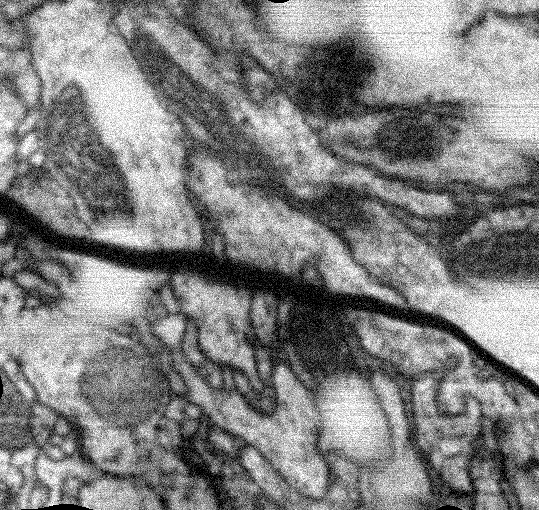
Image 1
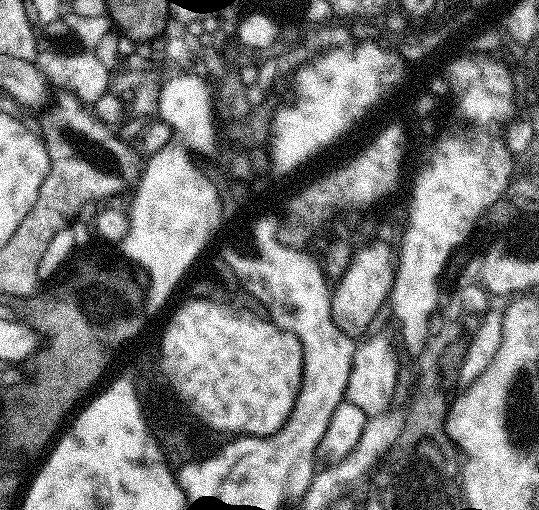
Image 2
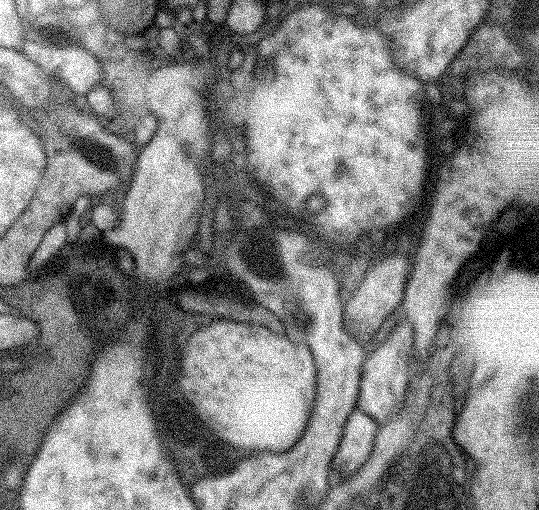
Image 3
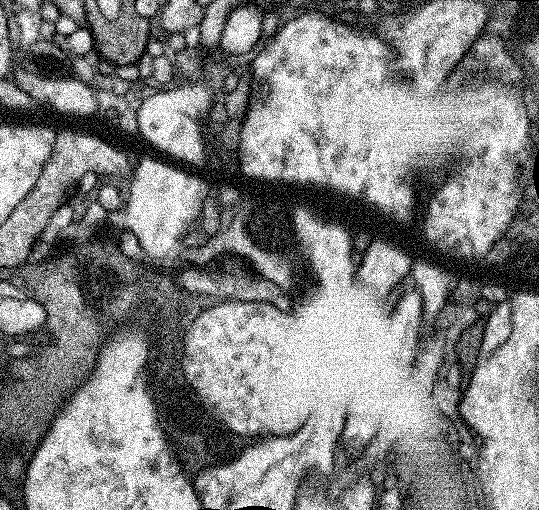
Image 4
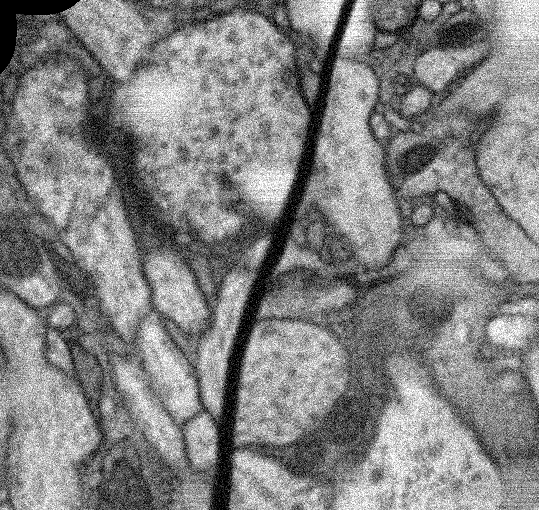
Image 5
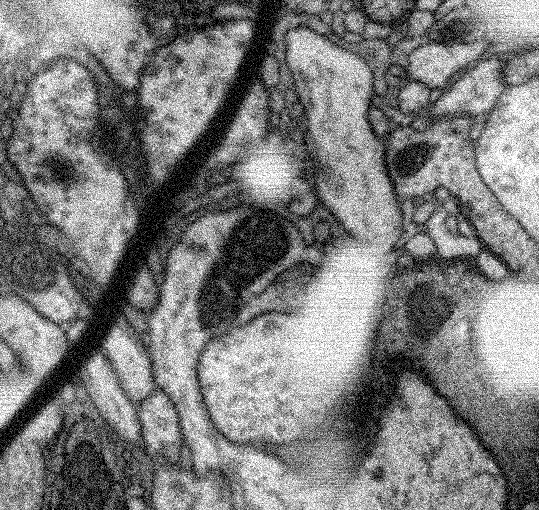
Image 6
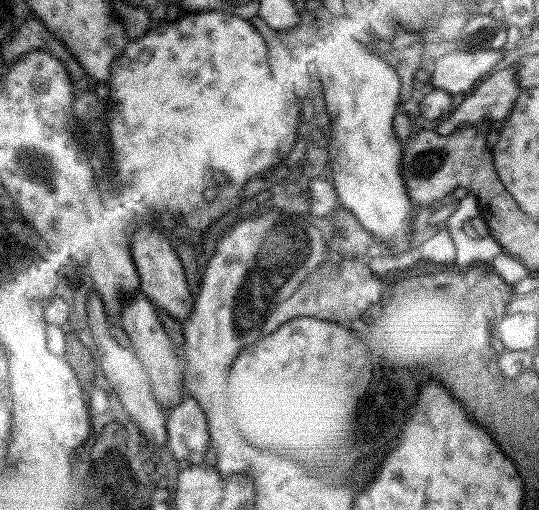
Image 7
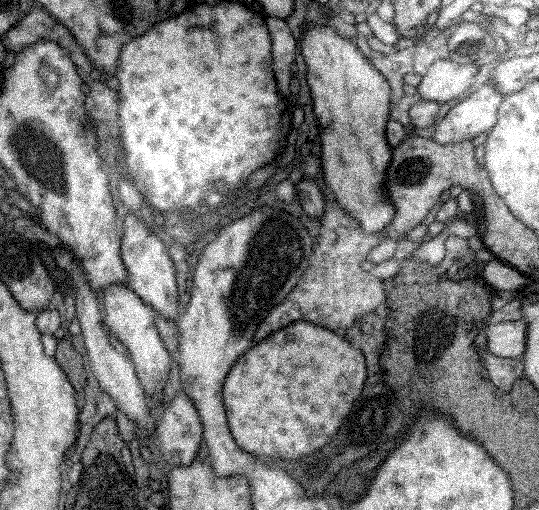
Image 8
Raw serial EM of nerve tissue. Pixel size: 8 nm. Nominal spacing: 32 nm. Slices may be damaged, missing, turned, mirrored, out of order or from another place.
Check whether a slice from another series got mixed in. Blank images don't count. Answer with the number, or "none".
1

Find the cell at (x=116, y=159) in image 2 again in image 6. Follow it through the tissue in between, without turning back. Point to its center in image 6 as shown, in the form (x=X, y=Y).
(x=418, y=163)

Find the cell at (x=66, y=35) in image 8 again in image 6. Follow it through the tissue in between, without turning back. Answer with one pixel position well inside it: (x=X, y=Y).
(x=60, y=42)

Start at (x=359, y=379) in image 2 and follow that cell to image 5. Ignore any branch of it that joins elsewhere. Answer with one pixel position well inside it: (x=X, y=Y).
(x=170, y=373)

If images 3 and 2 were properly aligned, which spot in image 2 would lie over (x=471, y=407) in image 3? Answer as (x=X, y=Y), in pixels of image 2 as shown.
(x=463, y=399)

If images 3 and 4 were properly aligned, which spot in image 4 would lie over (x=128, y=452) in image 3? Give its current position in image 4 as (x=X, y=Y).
(x=131, y=439)

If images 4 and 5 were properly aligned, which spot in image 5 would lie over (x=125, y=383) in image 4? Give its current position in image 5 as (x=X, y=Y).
(x=405, y=395)

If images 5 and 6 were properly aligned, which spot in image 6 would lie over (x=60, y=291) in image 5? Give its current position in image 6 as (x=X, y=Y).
(x=79, y=305)

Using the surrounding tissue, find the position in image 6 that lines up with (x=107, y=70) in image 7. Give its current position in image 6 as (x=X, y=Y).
(x=135, y=77)

